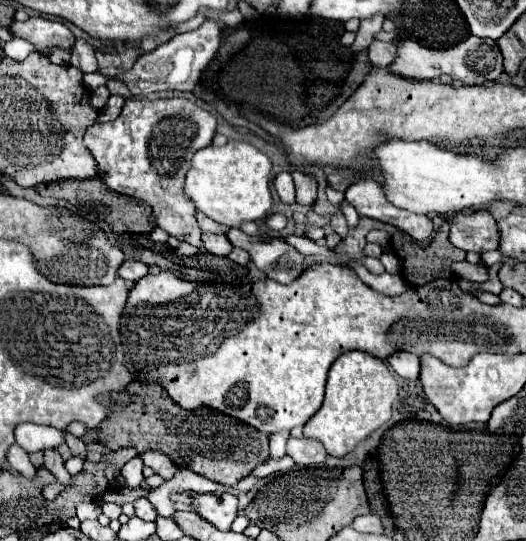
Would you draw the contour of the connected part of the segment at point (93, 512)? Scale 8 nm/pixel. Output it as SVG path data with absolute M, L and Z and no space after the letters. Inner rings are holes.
M97 502L81 503L76 508L76 516L80 521L96 520L101 513L101 506Z

